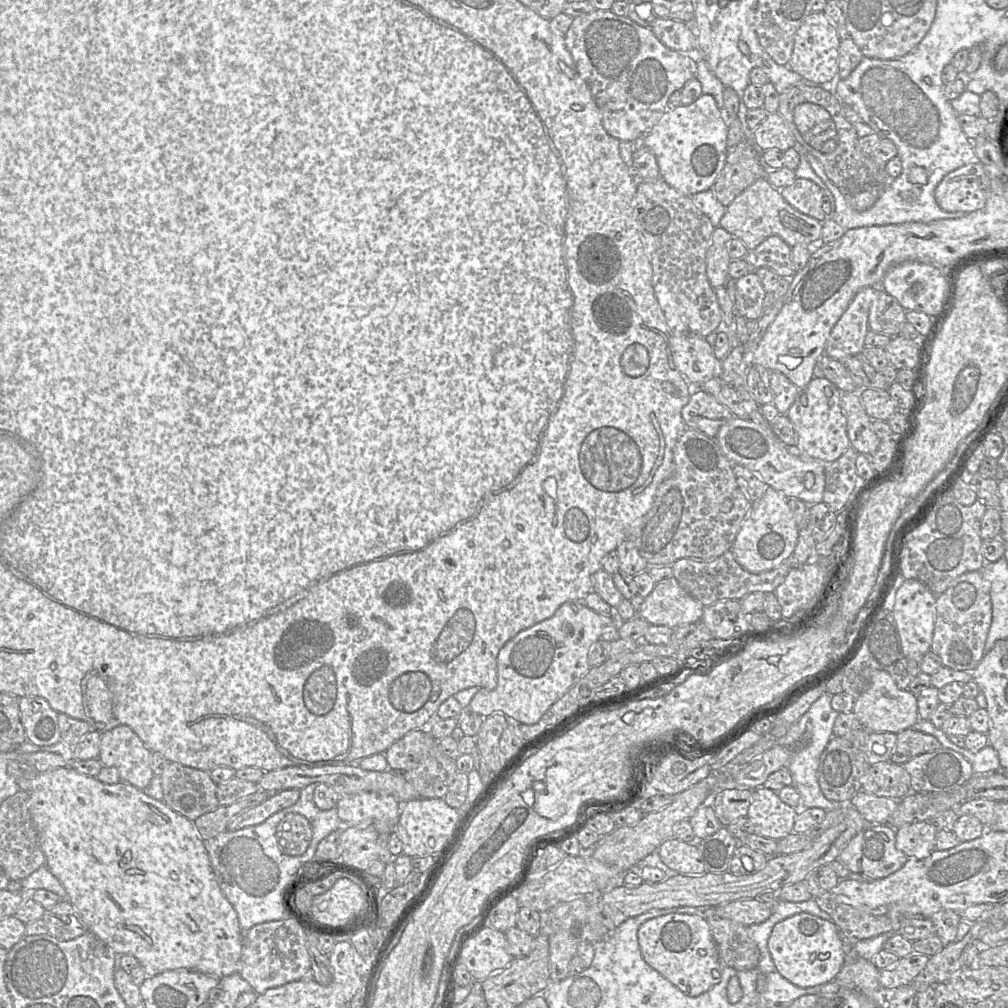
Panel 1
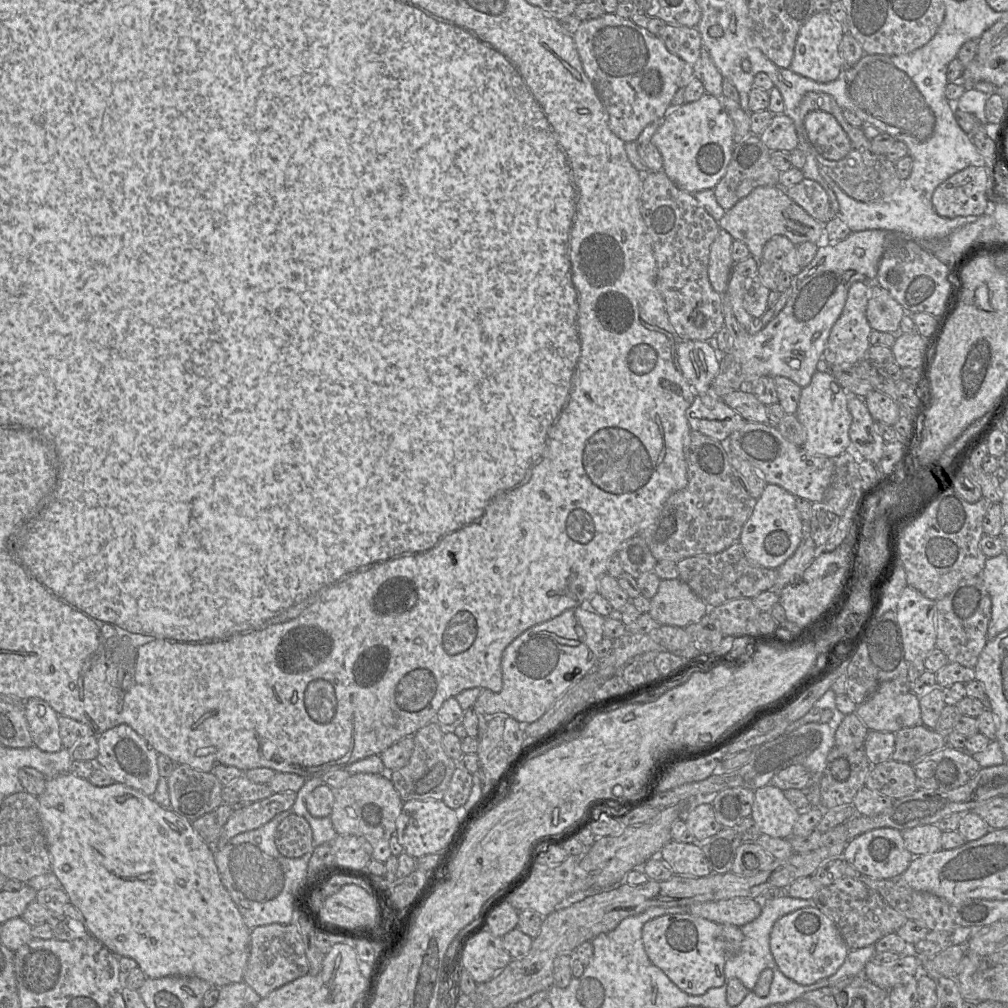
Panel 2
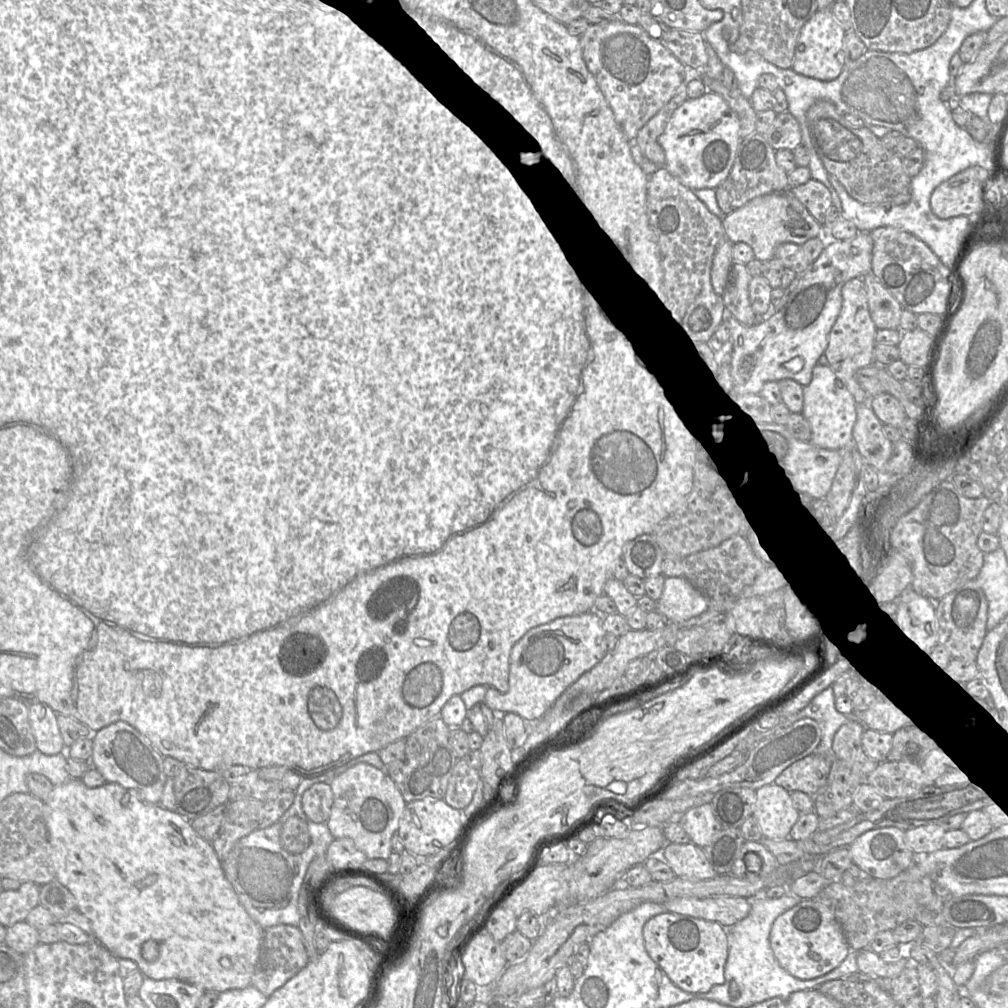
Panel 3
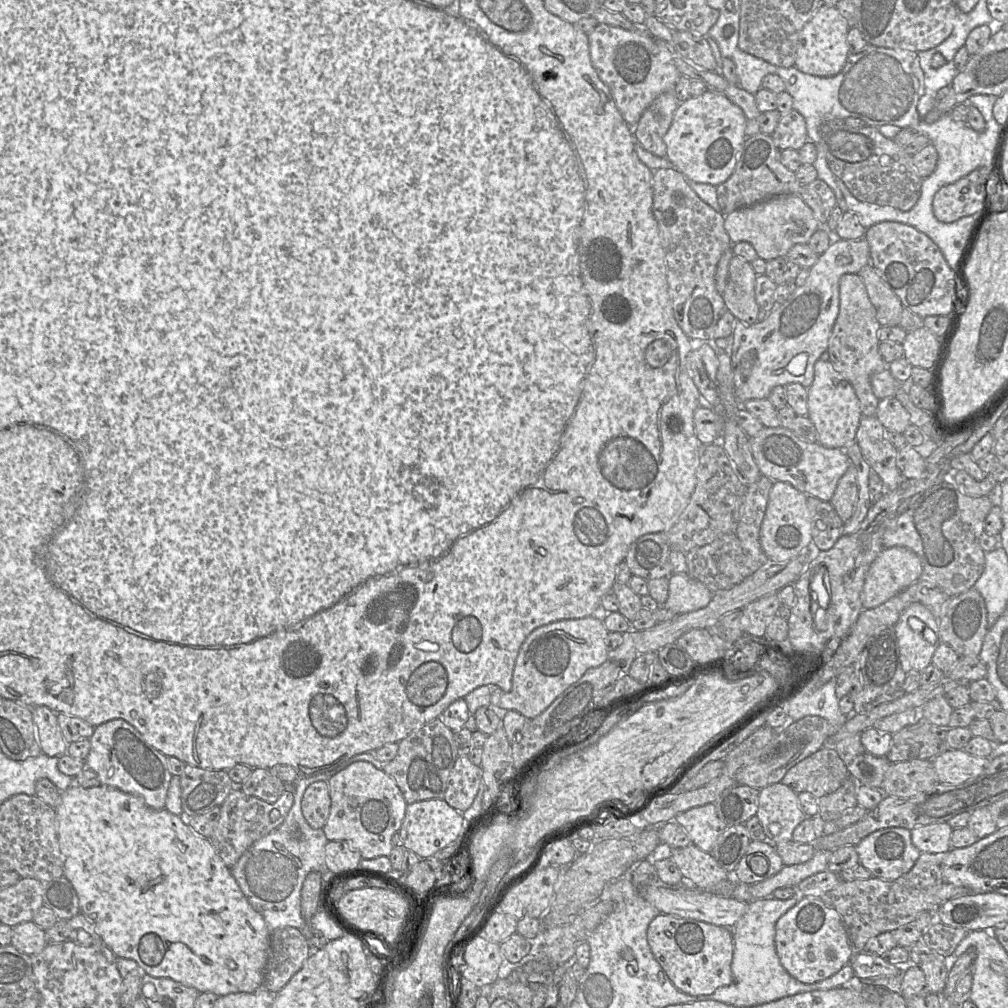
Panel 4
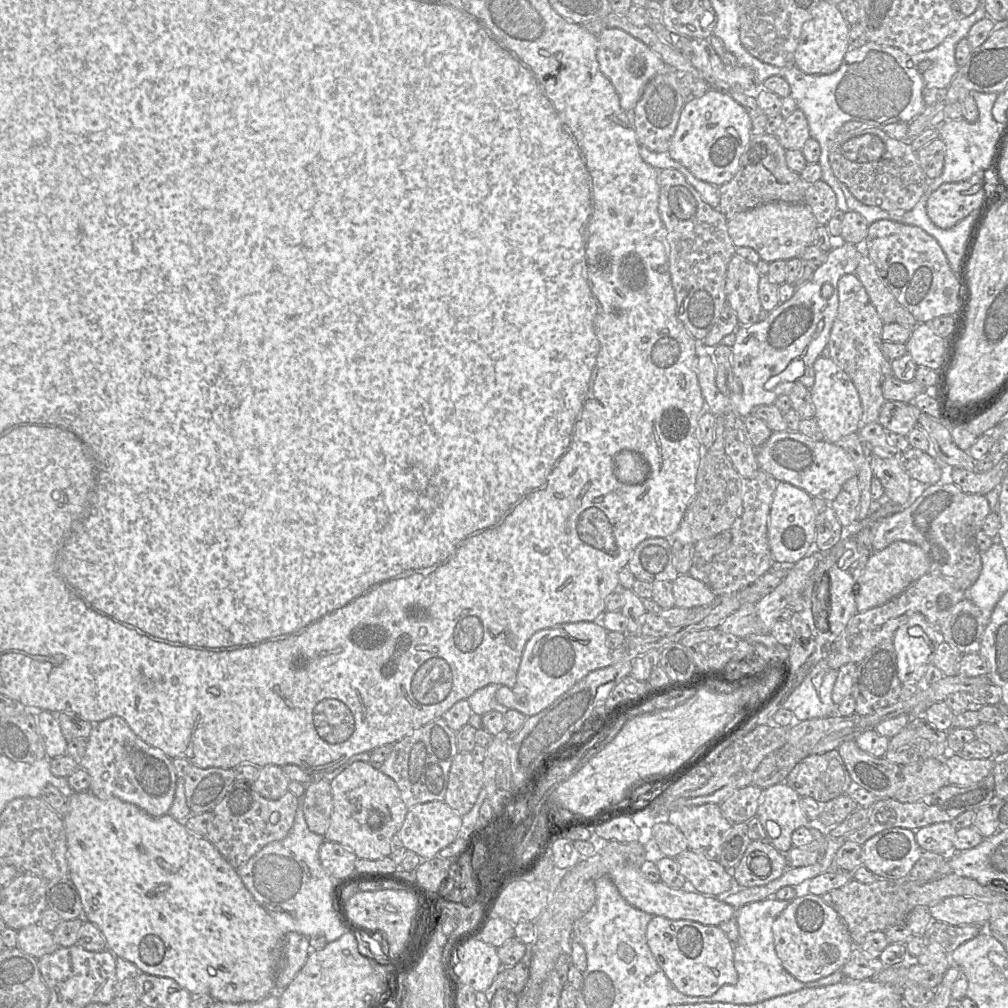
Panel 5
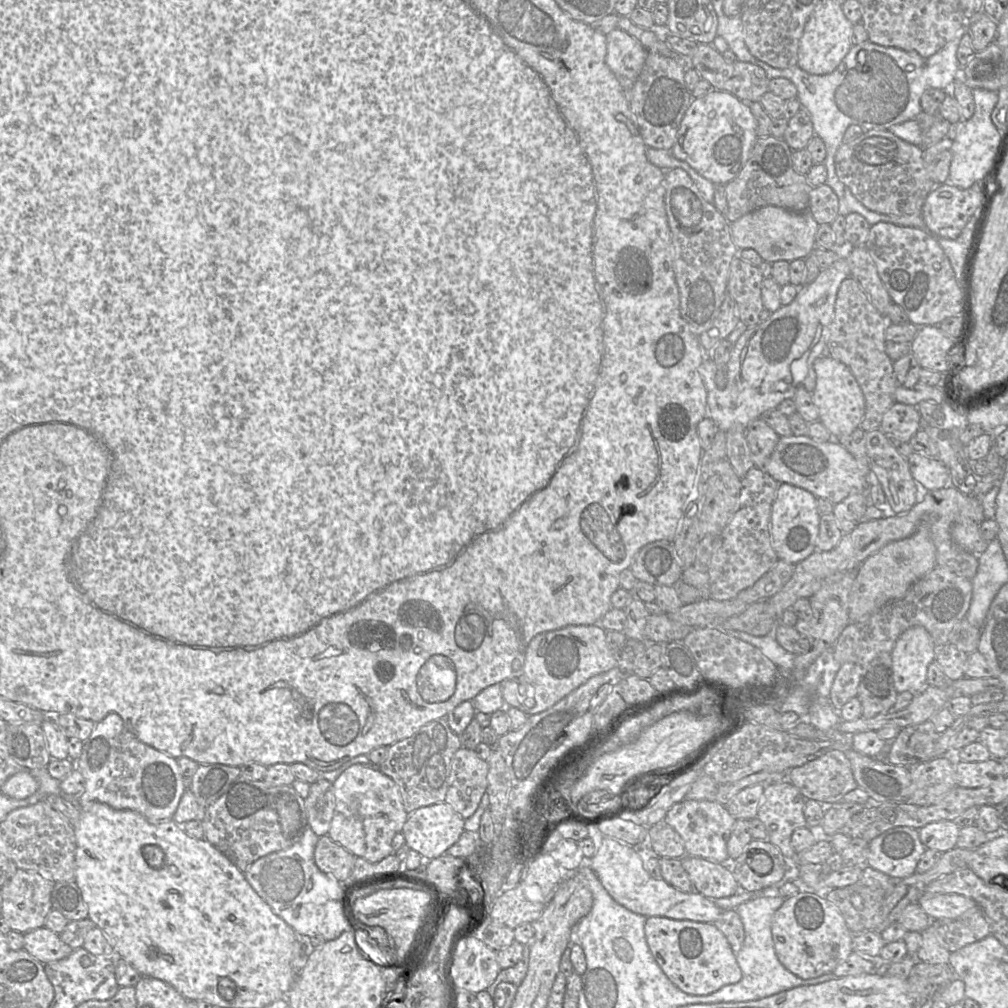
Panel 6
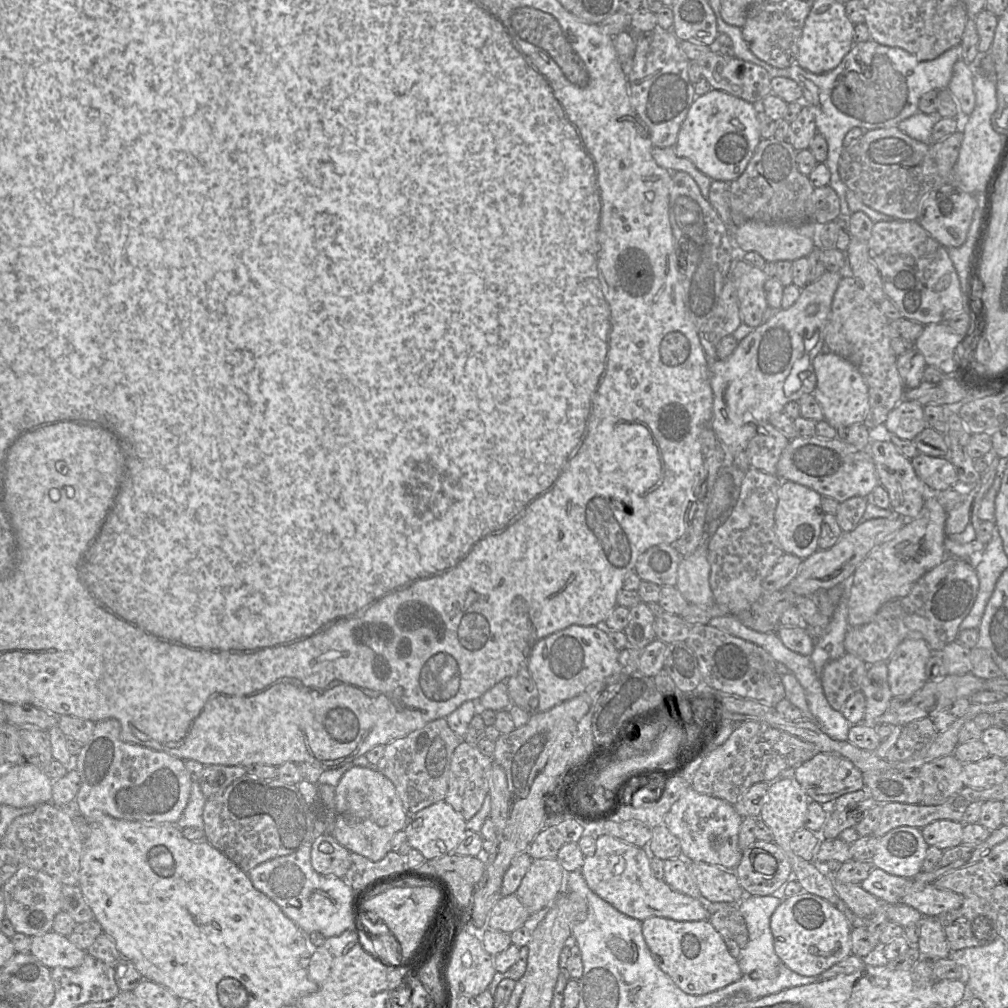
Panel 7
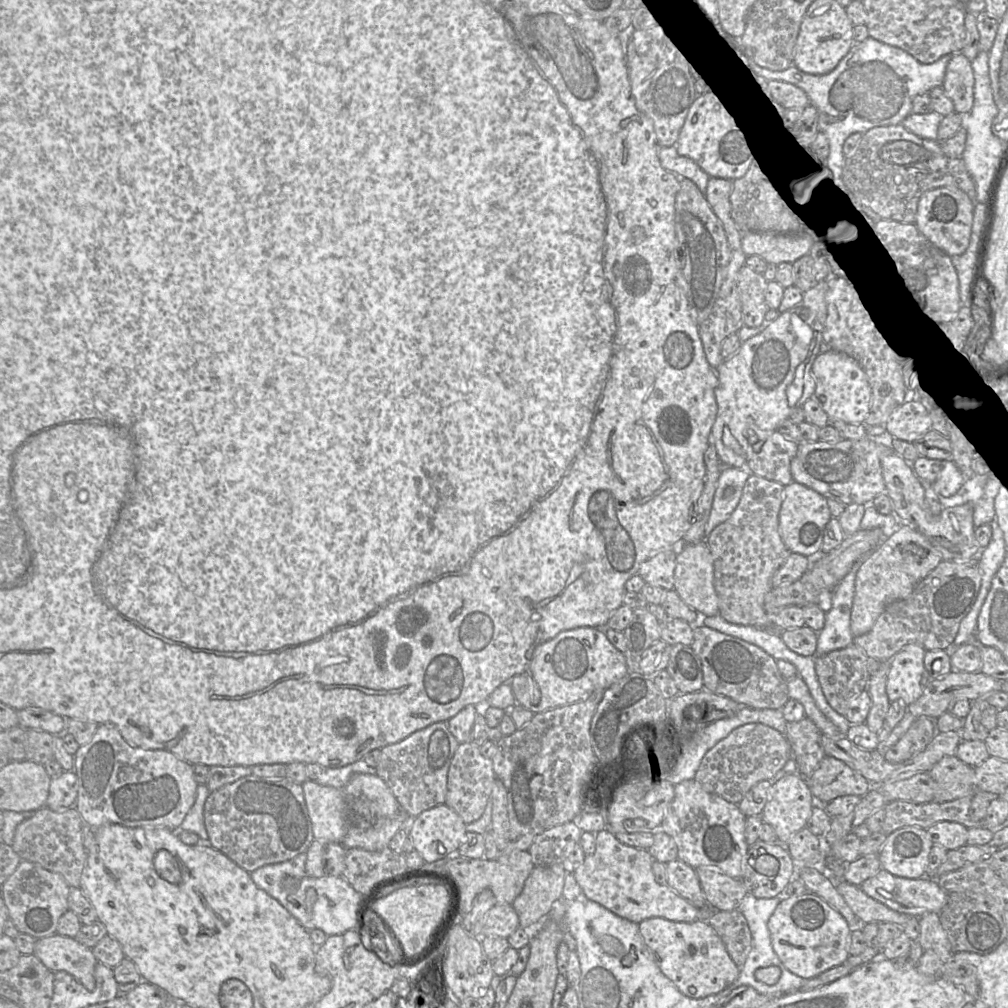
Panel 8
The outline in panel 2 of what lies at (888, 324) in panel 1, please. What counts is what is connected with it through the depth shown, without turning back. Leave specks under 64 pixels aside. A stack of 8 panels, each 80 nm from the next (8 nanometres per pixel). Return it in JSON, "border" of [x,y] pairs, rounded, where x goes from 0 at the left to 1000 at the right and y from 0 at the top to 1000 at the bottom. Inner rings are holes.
{"border":[[[868,280],[862,282],[863,297],[859,307],[859,314],[863,324],[868,328],[891,331],[898,308],[880,288]]]}

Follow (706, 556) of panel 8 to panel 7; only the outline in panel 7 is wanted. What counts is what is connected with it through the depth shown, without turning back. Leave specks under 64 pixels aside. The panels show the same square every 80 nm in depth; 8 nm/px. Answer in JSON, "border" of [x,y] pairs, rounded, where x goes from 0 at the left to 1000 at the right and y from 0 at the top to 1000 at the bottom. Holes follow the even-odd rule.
{"border":[[[700,541],[684,552],[678,552],[673,562],[671,583],[684,599],[707,600],[708,590],[704,583],[704,560]]]}

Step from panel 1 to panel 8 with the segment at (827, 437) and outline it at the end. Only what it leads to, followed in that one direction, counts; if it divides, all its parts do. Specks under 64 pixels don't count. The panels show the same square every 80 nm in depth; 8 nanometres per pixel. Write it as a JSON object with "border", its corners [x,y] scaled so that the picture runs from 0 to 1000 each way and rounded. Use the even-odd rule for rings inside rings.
{"border":[[[826,346],[813,350],[807,360],[807,372],[810,378],[808,394],[820,410],[822,418],[835,417],[845,421],[858,419],[863,405],[864,384],[858,369],[848,356]]]}

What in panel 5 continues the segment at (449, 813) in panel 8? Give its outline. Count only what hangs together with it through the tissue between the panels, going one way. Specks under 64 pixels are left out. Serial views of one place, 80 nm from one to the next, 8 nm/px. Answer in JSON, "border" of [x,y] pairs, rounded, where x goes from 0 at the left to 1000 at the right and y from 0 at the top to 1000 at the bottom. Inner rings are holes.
{"border":[[[426,795],[413,798],[405,803],[402,813],[395,824],[400,839],[414,846],[419,853],[427,852],[446,838],[457,828],[458,810],[441,795]]]}

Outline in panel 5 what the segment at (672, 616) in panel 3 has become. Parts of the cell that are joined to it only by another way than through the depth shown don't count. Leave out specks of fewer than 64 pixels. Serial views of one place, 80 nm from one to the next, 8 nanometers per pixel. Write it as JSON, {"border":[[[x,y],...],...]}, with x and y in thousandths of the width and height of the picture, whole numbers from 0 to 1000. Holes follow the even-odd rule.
{"border":[[[683,568],[674,569],[667,577],[670,602],[688,603],[701,601],[709,594],[706,584]]]}

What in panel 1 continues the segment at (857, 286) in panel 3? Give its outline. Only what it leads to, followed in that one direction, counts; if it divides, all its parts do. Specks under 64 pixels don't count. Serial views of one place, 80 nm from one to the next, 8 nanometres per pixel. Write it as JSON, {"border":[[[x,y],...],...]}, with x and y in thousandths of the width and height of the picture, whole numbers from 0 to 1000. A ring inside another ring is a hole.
{"border":[[[872,283],[856,286],[849,292],[824,327],[817,348],[820,353],[833,357],[855,349],[858,334],[863,327],[862,308],[873,289],[876,288]]]}

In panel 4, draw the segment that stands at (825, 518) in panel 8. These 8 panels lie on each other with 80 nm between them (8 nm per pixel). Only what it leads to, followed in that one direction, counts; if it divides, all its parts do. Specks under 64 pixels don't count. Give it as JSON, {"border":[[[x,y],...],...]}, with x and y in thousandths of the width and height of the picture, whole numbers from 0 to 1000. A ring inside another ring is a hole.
{"border":[[[767,477],[754,524],[755,543],[765,558],[779,558],[790,553],[806,537],[806,511],[800,490],[781,478]]]}

